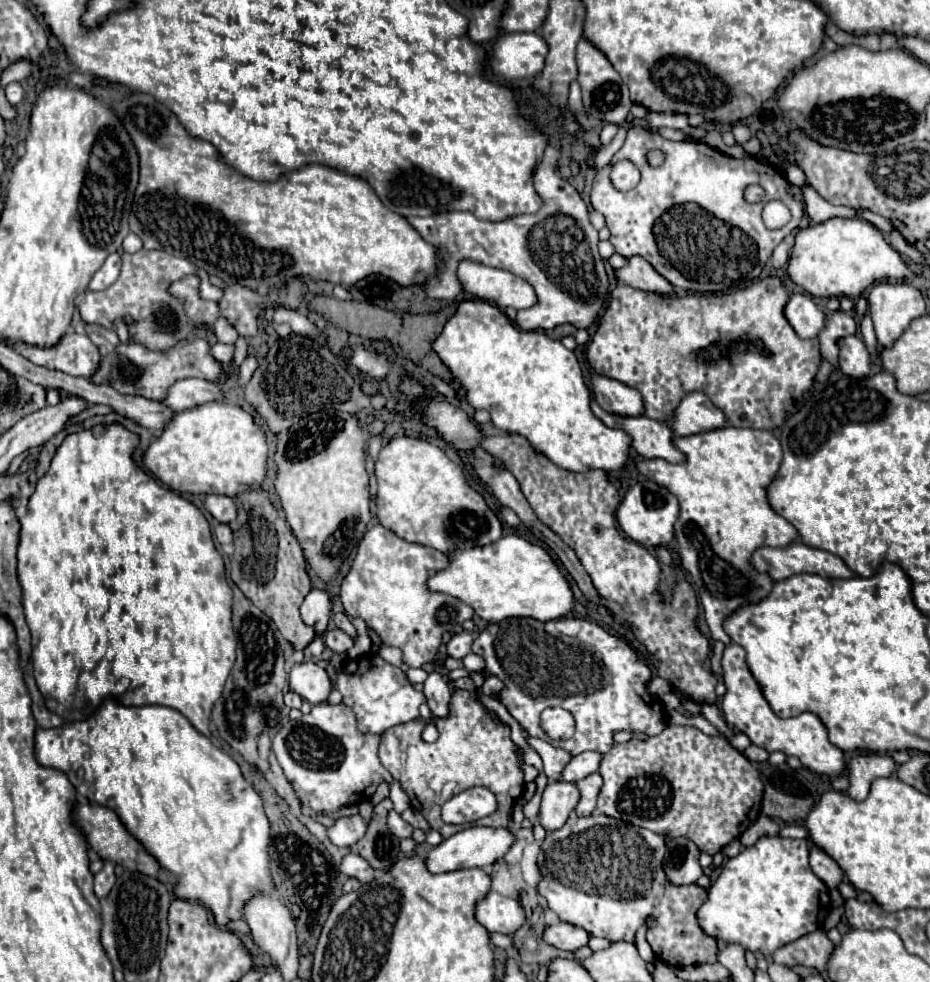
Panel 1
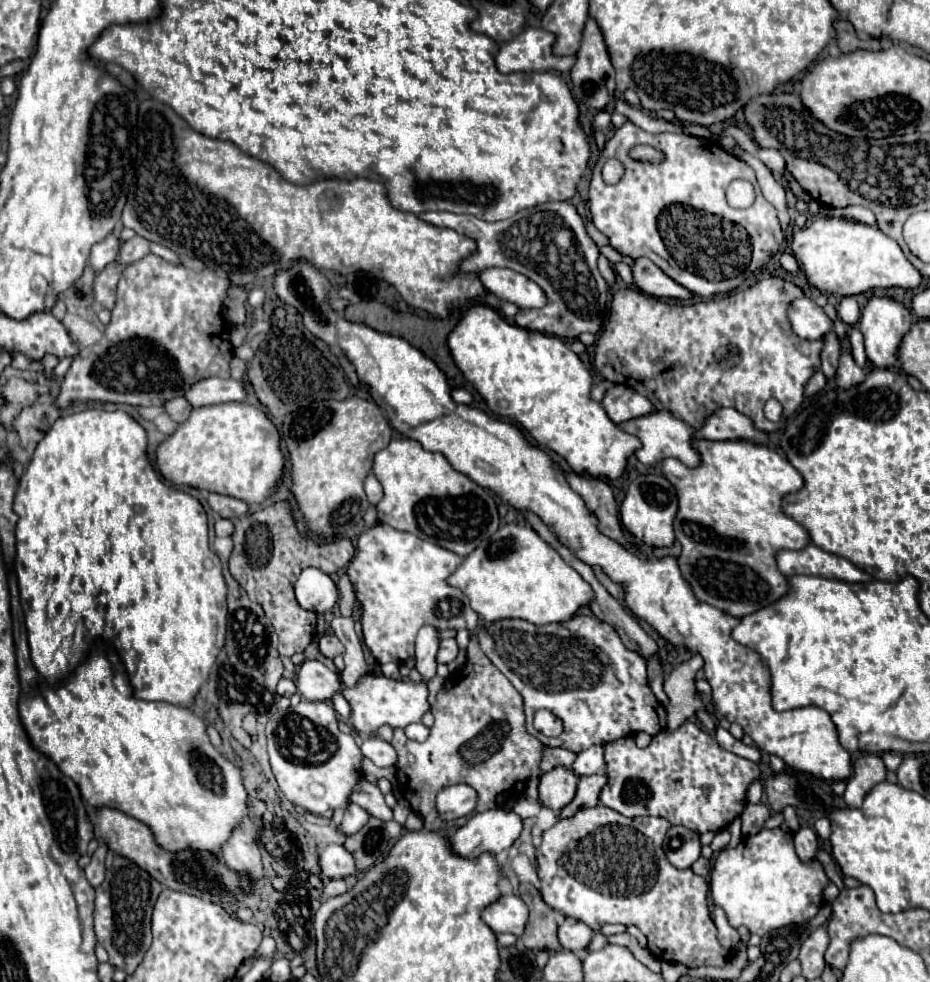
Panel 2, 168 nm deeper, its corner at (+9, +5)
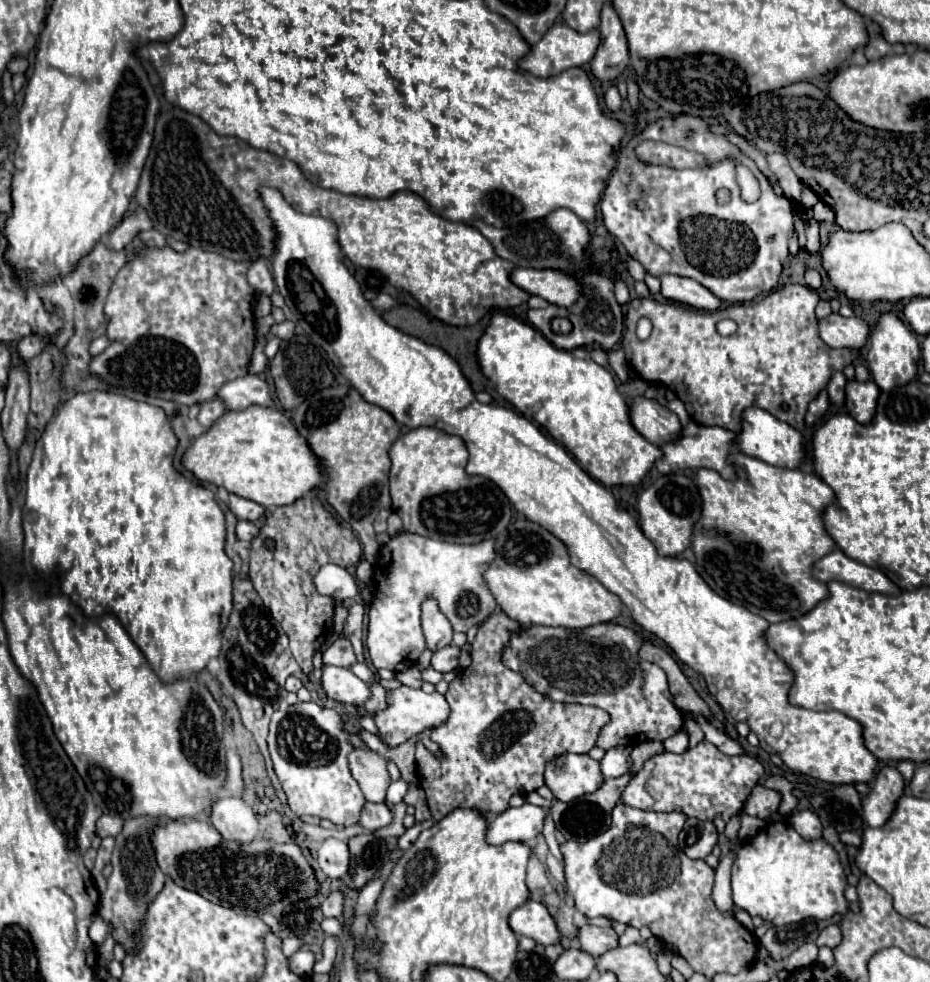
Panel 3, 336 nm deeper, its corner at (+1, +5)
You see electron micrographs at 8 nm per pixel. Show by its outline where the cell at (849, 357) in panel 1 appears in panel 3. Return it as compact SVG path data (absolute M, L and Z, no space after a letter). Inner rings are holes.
M849 380L845 388L845 408L857 422L869 422L873 418L873 406L877 404L877 394L879 386L873 380L859 382L859 380Z

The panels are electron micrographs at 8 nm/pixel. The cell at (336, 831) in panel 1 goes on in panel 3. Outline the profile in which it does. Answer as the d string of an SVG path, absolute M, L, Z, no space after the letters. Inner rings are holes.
M367 802L363 806L363 812L361 812L361 820L359 820L359 826L373 832L373 830L379 830L387 824L391 824L393 820L393 812L387 808L387 804L373 804L373 802Z

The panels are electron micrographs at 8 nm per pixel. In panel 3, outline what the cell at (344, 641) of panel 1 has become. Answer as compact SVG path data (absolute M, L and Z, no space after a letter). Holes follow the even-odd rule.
M345 636L337 638L337 640L323 652L323 664L343 666L343 668L349 668L351 664L355 664L355 654L353 654L351 642L349 642Z

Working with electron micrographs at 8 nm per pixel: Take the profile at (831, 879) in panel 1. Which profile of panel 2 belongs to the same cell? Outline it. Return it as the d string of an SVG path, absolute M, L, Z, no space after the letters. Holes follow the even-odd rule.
M799 828L795 834L793 834L793 838L795 838L795 850L797 850L797 856L801 858L801 860L811 860L811 858L815 858L815 852L817 852L817 848L819 848L819 844L817 844L817 834L815 834L815 830L813 828Z

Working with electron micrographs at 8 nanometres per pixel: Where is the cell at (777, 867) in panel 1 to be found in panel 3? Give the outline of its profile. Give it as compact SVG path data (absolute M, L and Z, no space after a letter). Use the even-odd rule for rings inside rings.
M775 822L755 838L741 842L733 862L733 902L749 916L761 916L773 926L801 922L805 918L829 920L833 914L847 912L843 890L847 878L839 864L837 852L825 842L803 840L789 822Z

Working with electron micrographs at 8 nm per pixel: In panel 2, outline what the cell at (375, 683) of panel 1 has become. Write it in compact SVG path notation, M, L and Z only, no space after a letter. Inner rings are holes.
M365 674L355 688L343 688L341 692L345 700L351 704L353 714L349 718L349 724L361 734L361 736L375 736L381 726L391 728L405 728L413 722L421 722L423 714L429 710L429 690L425 684L413 684L413 682L401 682L391 680L385 676Z

